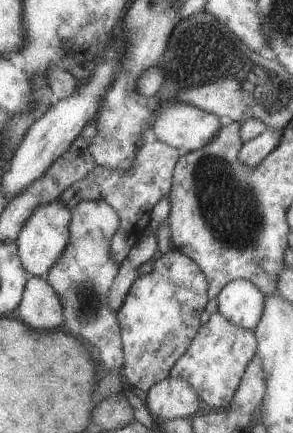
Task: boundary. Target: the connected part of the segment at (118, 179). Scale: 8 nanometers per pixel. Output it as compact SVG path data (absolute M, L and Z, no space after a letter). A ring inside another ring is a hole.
M152 138L138 151L134 166L129 171L97 166L87 177L67 188L61 199L72 210L83 200L101 199L110 203L119 212L121 227L114 235L112 252L118 264L121 265L129 258L130 251L145 237L146 231L150 229L155 206L163 198L167 198L174 189L174 171L182 156L178 147Z

